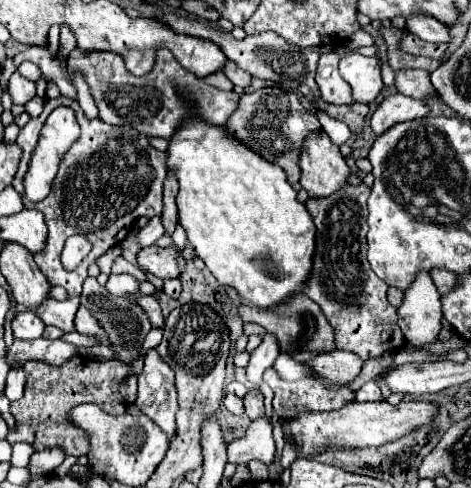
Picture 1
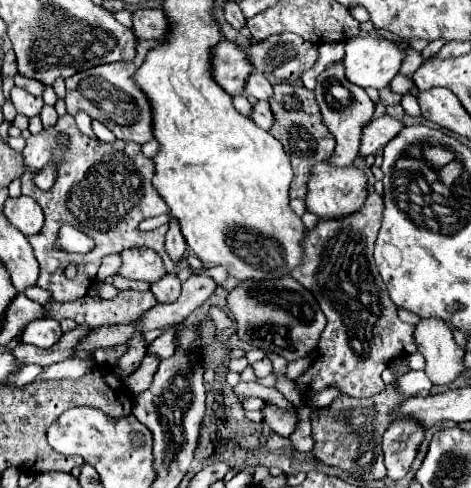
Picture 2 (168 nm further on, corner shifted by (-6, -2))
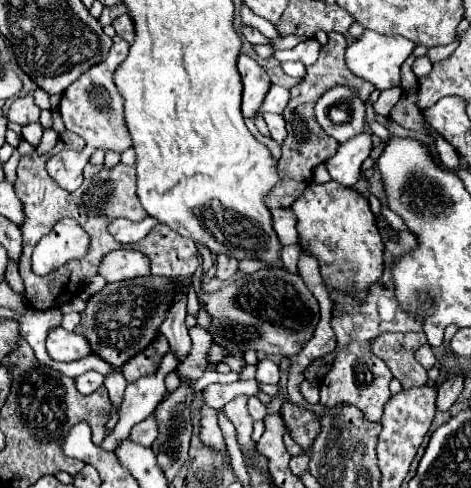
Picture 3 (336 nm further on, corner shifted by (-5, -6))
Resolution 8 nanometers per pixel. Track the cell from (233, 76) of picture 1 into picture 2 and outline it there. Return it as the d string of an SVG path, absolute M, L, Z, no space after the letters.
M254 72L250 78L248 78L248 84L246 84L246 94L254 96L256 100L270 100L274 96L274 90L272 90L272 84L270 80L260 74L260 72Z

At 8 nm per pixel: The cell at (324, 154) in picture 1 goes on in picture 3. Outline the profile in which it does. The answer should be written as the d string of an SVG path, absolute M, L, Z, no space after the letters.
M335 180L325 184L311 182L291 210L297 214L299 242L319 260L325 284L337 288L353 284L359 290L359 298L363 298L367 286L383 272L383 240L367 198L355 188L343 188L343 184Z

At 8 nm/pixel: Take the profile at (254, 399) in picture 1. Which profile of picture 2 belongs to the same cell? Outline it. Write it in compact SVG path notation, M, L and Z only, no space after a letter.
M276 404L264 406L264 408L262 408L262 414L264 414L264 420L268 422L268 426L270 426L276 434L280 434L280 436L284 436L284 438L288 438L288 436L296 430L296 424L300 422L294 408L292 408L292 410L282 410L282 408L278 408Z

